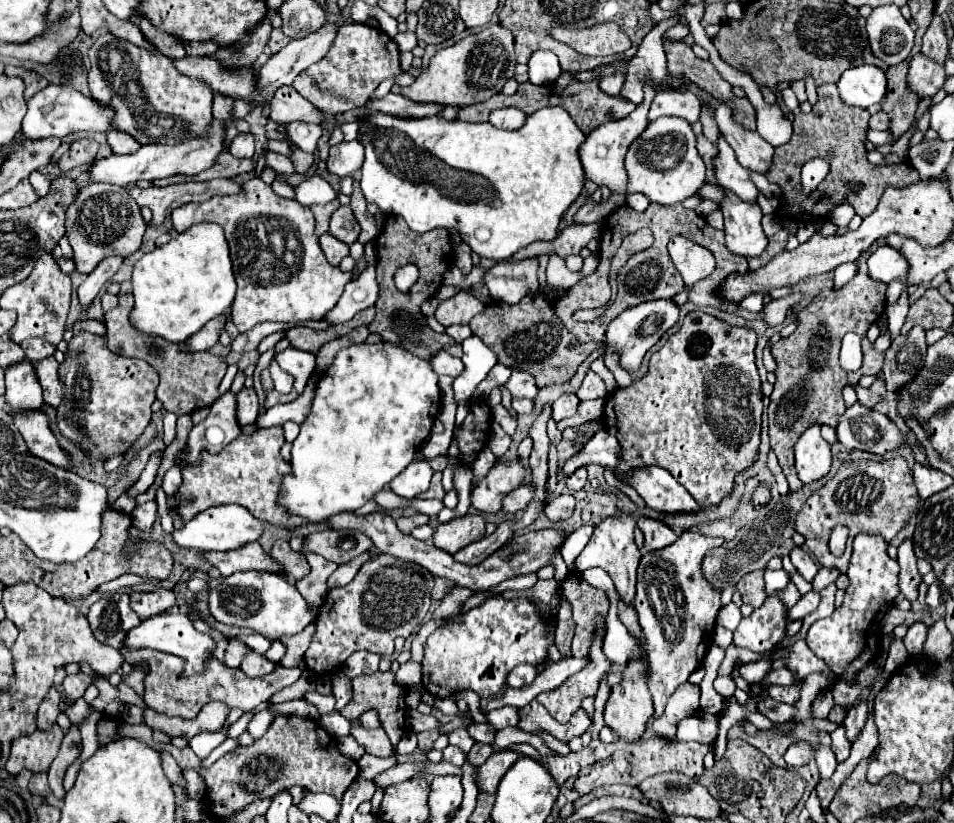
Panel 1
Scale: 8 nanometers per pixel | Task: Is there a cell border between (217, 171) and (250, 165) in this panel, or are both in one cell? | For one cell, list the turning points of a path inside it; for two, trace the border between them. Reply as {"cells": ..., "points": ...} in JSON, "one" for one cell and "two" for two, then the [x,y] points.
{"cells":"one","points":[[232,171]]}

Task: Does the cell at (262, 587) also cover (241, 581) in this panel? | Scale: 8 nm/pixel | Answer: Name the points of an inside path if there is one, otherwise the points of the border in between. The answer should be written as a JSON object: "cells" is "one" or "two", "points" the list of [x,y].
{"cells":"one","points":[[252,579]]}

